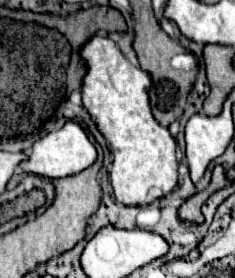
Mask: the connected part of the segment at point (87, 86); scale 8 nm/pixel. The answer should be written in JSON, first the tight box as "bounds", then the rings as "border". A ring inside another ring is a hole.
{"bounds":[81,35,177,207],"border":[[[95,35],[95,39],[83,47],[81,57],[87,65],[81,89],[83,107],[113,151],[109,181],[115,201],[121,205],[145,207],[165,197],[177,187],[177,143],[169,135],[169,129],[153,119],[148,93],[151,77],[143,69],[131,65],[105,35]]]}

